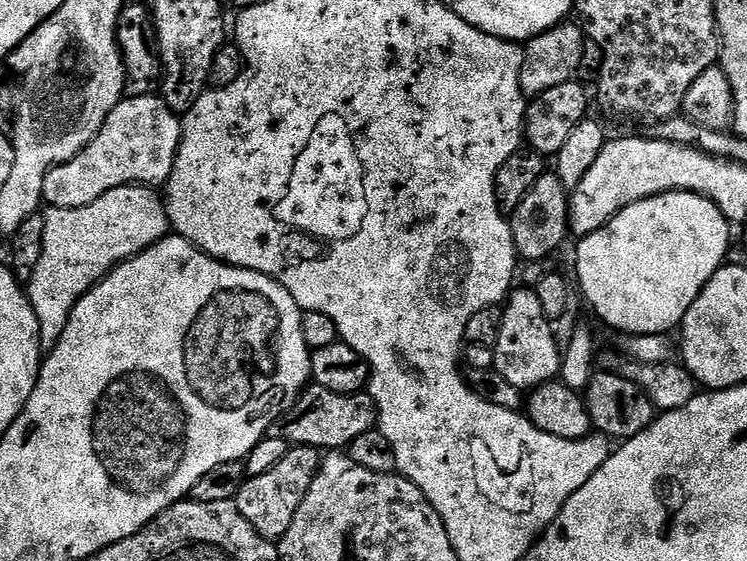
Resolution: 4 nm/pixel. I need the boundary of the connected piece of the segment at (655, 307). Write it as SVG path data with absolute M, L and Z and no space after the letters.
M663 192L657 196L646 198L642 202L634 202L626 206L614 217L609 224L602 226L602 230L594 230L594 234L583 237L576 248L576 276L580 279L580 288L584 291L584 296L588 299L588 304L609 324L612 328L624 332L628 336L649 336L650 334L668 334L679 329L680 323L684 320L686 310L698 298L698 294L710 282L712 275L718 271L725 263L724 255L728 252L728 228L730 222L722 214L722 210L714 202L710 202L704 196L699 196L693 192Z

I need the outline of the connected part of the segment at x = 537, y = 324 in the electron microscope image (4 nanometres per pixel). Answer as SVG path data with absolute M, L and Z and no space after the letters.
M535 287L519 288L509 292L502 308L502 326L494 345L494 370L502 374L510 386L531 390L559 377L562 348L560 344L556 345L553 321L546 318L546 310L542 310L542 302L538 302Z

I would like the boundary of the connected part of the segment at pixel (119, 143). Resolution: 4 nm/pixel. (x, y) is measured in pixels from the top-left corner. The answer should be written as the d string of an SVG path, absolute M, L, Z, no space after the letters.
M159 95L129 96L114 106L112 115L98 134L70 162L51 168L42 182L43 203L48 208L90 206L110 190L127 184L163 186L174 170L178 146L182 138L179 123L164 124L160 116L170 109Z

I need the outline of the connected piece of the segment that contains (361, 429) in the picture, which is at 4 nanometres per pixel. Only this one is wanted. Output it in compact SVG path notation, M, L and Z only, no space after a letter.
M313 383L304 389L295 406L284 413L272 426L270 435L282 438L289 446L315 448L317 450L344 450L354 438L373 431L377 427L376 404L364 392L334 394Z

